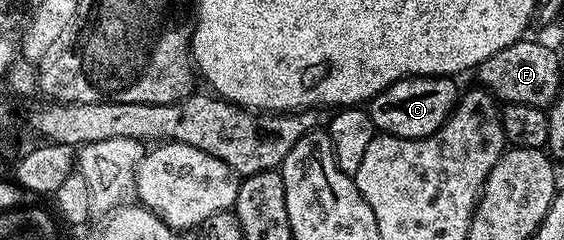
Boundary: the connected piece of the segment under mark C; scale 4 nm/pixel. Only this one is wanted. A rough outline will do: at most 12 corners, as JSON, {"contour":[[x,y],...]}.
{"contour":[[450,76],[405,77],[369,102],[376,130],[428,137],[455,112]]}

